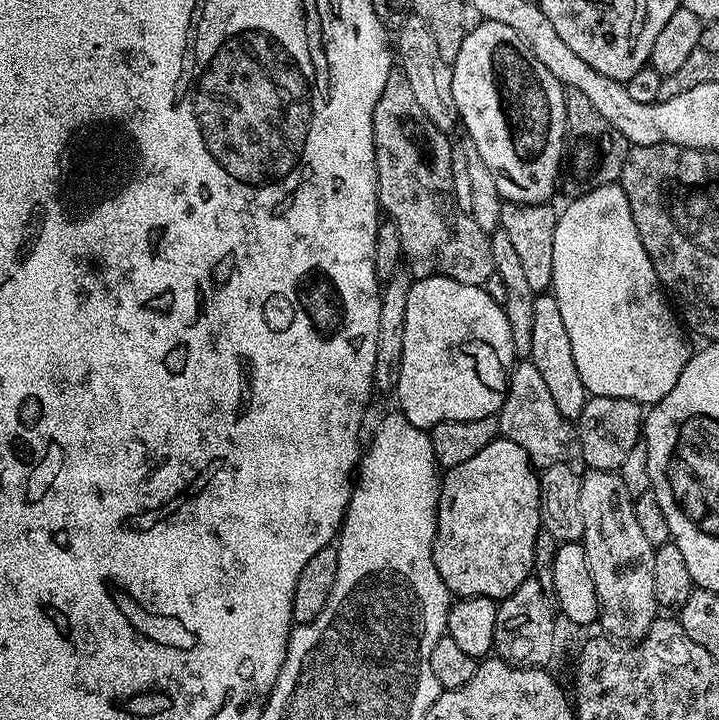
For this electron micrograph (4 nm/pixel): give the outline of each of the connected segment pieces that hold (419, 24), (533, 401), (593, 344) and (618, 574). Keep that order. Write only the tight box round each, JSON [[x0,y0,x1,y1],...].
[[394,14,460,134],[498,362,580,470],[551,182,690,406],[580,468,658,642]]

